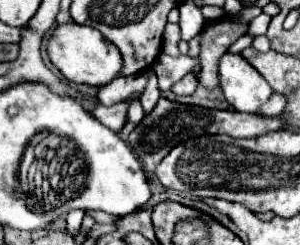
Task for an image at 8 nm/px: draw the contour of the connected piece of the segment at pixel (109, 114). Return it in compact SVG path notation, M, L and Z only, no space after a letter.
M122 101L122 103L116 103L116 105L112 105L112 107L98 105L98 107L92 111L92 115L96 115L98 121L106 123L110 129L116 129L116 131L118 131L118 129L124 125L124 121L126 121L126 111L130 109L132 103L134 103L134 101Z

